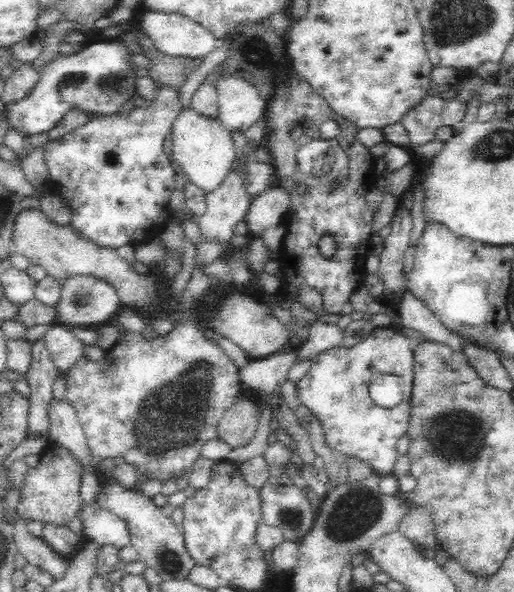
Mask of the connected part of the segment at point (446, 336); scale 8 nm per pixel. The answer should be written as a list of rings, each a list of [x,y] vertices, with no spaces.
[[[409,293],[403,294],[400,307],[396,313],[400,327],[422,332],[425,341],[440,343],[456,353],[464,354],[468,344],[463,338],[449,329],[421,302]]]

